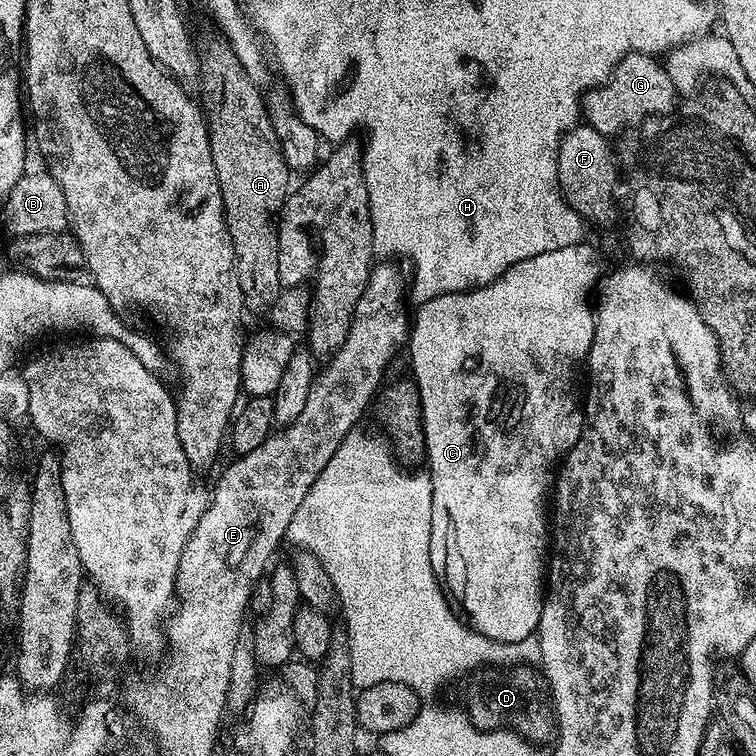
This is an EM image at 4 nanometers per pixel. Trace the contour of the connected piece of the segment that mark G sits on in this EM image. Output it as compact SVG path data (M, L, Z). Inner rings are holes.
M631 52L620 59L620 65L611 80L584 93L582 116L594 130L609 138L615 138L619 132L632 127L635 129L649 118L675 113L676 100L678 101L676 87L674 82L670 82L670 74L663 63L655 55Z

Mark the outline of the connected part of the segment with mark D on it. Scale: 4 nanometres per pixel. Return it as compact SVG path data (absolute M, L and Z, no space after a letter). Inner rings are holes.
M525 666L507 670L477 670L467 677L463 711L474 727L481 730L511 730L533 742L551 741L554 736L554 713L542 680Z

